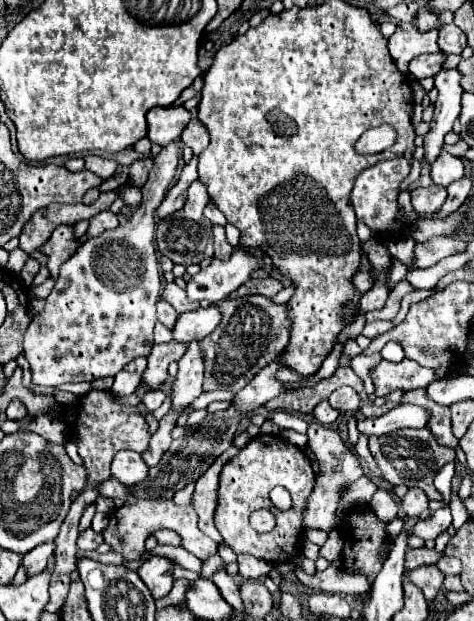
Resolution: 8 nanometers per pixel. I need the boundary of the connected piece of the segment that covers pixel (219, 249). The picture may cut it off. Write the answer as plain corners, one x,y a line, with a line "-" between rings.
214,226
212,230
214,230
214,258
230,258
234,248
228,244
224,228
222,226

